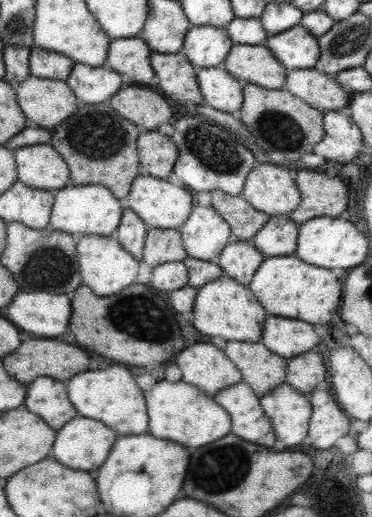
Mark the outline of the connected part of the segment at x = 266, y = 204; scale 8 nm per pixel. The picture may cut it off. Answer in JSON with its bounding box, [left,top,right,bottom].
[240,162,300,216]

